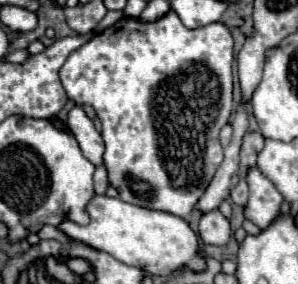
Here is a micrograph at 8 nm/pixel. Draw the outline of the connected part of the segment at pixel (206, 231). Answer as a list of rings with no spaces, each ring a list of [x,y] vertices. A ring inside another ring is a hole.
[[[211,211],[209,215],[201,215],[199,219],[199,239],[207,245],[225,245],[231,237],[229,221],[219,213]]]

